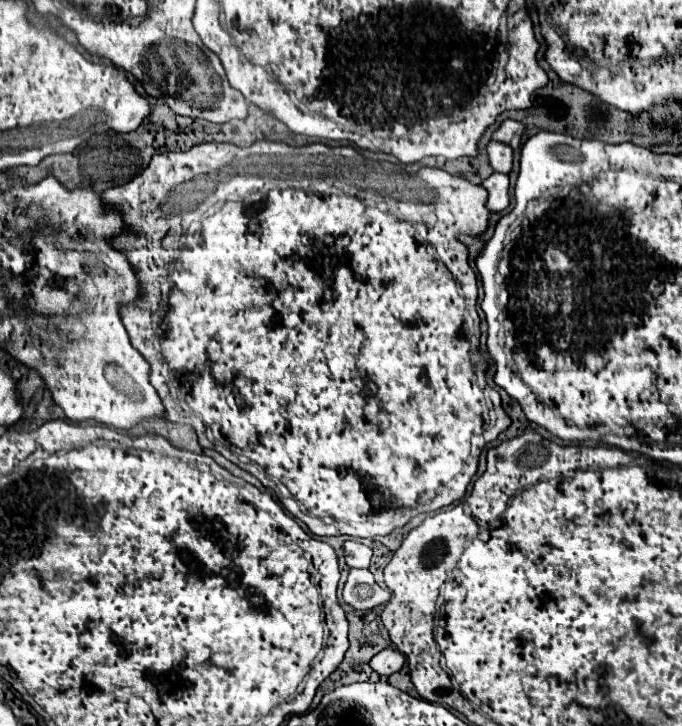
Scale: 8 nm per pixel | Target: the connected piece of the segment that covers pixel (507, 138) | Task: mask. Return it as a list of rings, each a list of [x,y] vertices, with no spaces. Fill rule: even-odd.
[[[505,120],[505,122],[501,124],[501,128],[493,134],[493,140],[505,142],[505,144],[509,144],[509,146],[515,150],[515,148],[519,148],[521,136],[525,134],[525,130],[527,130],[527,126],[525,126],[523,122],[517,122],[517,120]]]

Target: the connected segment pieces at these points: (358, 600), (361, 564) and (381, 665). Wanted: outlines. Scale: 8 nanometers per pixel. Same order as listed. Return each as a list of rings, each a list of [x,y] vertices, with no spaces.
[[[351,570],[343,588],[343,598],[357,610],[371,610],[389,600],[389,592],[379,588],[369,570]]]
[[[347,540],[345,542],[345,560],[349,568],[369,568],[373,550],[357,540]]]
[[[393,648],[379,652],[371,660],[371,668],[375,672],[379,672],[381,676],[391,676],[391,674],[399,672],[403,668],[403,664],[405,664],[405,656],[399,650],[393,650]]]

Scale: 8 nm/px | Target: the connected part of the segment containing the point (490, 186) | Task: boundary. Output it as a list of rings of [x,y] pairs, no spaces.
[[[493,172],[485,182],[483,182],[485,190],[489,192],[489,200],[487,200],[487,206],[493,210],[493,212],[501,212],[509,206],[509,176],[507,174],[499,174],[499,172]]]

